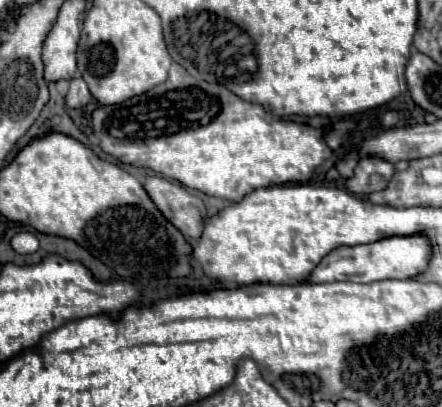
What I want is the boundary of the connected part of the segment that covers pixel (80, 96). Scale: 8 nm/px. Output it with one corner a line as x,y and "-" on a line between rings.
72,78
70,80
70,90
66,94
66,106
68,108
84,108
88,102
92,100
88,84
84,82
84,78

